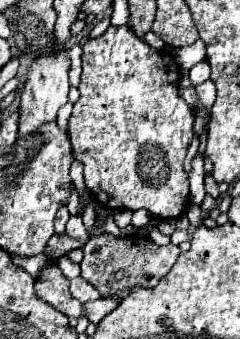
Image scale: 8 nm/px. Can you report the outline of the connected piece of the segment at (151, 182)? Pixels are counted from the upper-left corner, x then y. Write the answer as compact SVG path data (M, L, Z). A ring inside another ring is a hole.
M109 26L105 34L101 34L95 40L87 40L83 44L83 56L81 58L83 58L83 74L81 74L81 84L79 84L81 96L73 104L73 114L69 118L69 134L71 134L71 144L73 144L73 156L85 166L85 186L95 196L95 200L101 200L101 204L109 210L121 210L121 208L139 210L139 208L145 208L157 220L175 220L175 218L183 216L187 206L189 206L189 182L187 182L187 174L183 170L183 160L187 156L189 142L195 134L193 132L195 114L193 114L193 108L183 98L177 96L179 68L177 68L173 56L151 48L141 38L133 36L133 32L127 26Z

